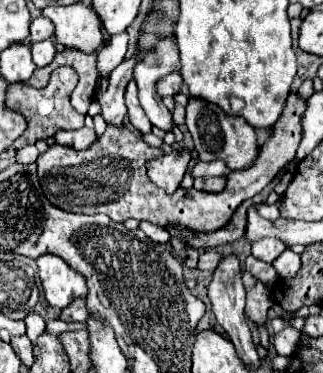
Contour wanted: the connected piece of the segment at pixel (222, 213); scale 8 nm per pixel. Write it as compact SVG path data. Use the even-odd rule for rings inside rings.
M292 92L286 100L286 108L280 116L280 120L274 124L272 136L264 142L264 146L258 150L256 160L242 170L234 170L228 176L228 184L222 192L212 194L212 192L200 192L200 190L186 190L186 188L178 188L172 196L162 192L160 188L152 186L152 182L146 178L146 160L154 160L160 158L164 154L162 148L152 148L144 142L144 138L132 130L128 130L126 126L108 126L106 132L98 138L98 144L92 144L88 150L78 152L74 148L68 146L60 146L60 144L52 144L48 146L46 152L42 152L36 160L38 164L38 178L40 178L40 186L44 190L44 196L50 200L50 204L54 204L56 208L62 208L66 212L76 212L76 214L108 214L114 222L126 222L128 218L136 218L138 222L146 220L152 222L156 226L178 226L178 228L186 228L192 232L216 232L220 228L224 228L234 210L248 198L256 196L258 192L262 192L278 174L280 168L284 168L290 160L294 160L296 156L296 148L300 144L300 116L304 114L306 102L302 98L298 98L296 92Z

